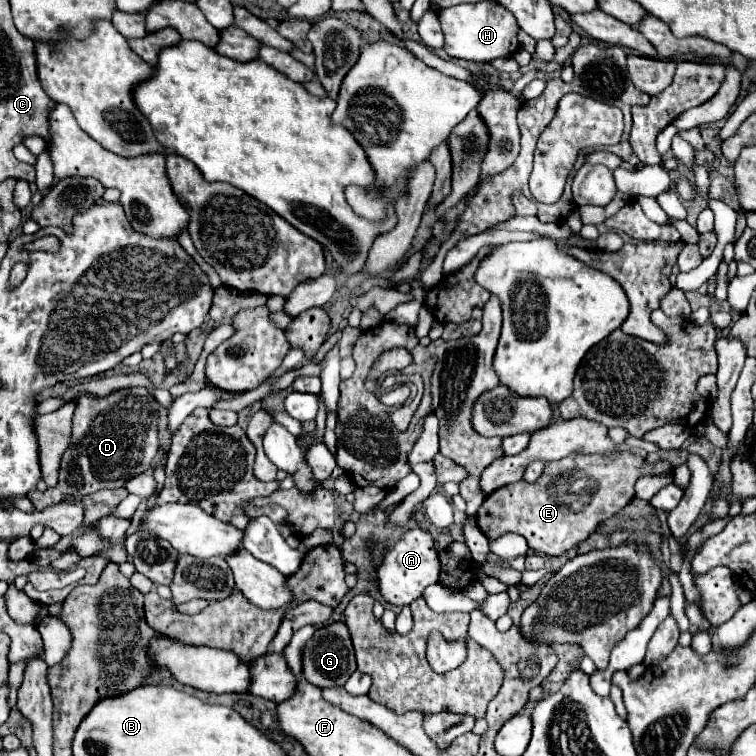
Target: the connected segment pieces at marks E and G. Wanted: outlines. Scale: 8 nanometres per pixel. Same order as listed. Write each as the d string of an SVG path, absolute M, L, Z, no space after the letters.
M621 449L617 455L569 455L561 461L545 465L545 471L537 483L517 481L487 495L477 513L479 529L497 539L503 533L519 533L527 539L529 547L545 555L561 555L577 543L585 541L595 527L613 517L635 497L635 483L643 475L671 473L669 461L649 463L641 455Z
M335 621L331 625L317 629L313 639L309 639L309 643L303 649L303 669L305 669L305 679L321 689L345 685L345 681L357 669L357 665L355 665L351 637L349 637L349 631L343 621Z

